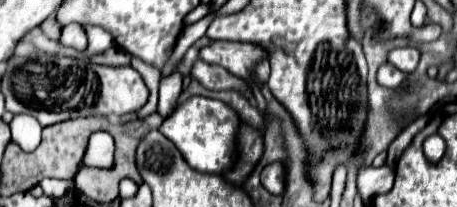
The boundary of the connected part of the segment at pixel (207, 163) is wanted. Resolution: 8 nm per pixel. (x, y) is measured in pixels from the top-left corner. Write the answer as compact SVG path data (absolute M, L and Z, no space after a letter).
M189 97L185 103L179 103L169 117L163 119L159 131L175 143L183 159L197 171L205 173L223 173L235 161L235 133L239 129L239 115L217 99L207 97Z

